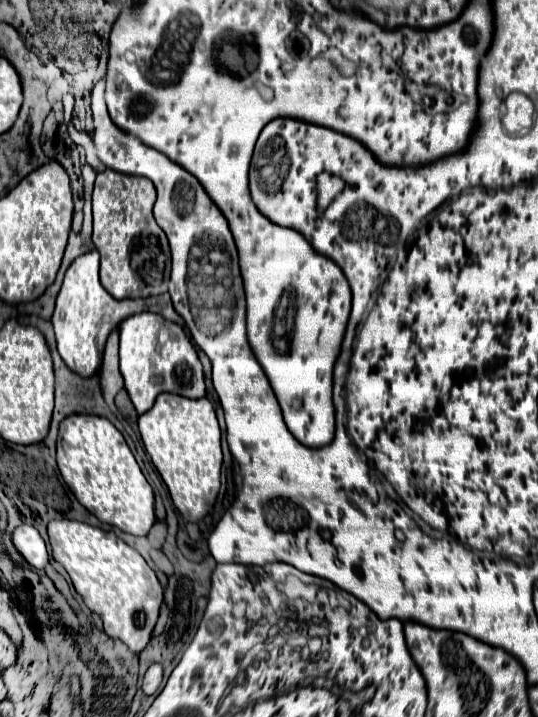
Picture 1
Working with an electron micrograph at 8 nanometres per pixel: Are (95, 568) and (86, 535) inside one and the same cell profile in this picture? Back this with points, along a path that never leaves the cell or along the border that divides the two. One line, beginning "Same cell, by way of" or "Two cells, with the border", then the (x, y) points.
Same cell, by way of (99, 552)

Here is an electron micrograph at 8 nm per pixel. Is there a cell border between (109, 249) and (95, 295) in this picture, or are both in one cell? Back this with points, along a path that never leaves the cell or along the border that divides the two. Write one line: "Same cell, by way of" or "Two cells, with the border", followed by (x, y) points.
Two cells, with the border (95, 249), (100, 254), (101, 284), (115, 300), (148, 298), (149, 296), (168, 293)

